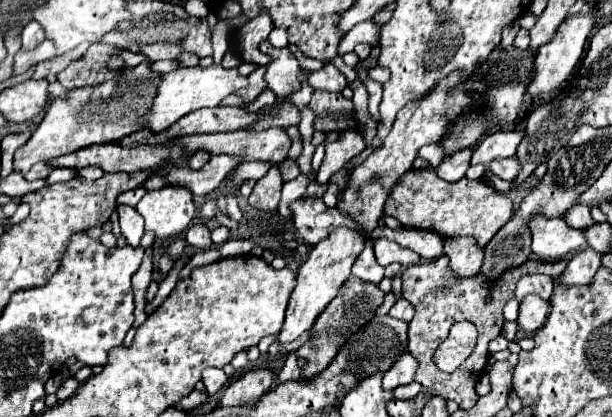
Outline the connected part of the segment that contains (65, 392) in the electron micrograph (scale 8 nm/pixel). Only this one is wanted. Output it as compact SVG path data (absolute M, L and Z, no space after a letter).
M66 379L66 381L60 385L60 389L56 391L56 397L58 397L60 401L66 401L68 397L72 397L72 395L78 391L78 387L80 387L80 383L78 383L76 379Z

